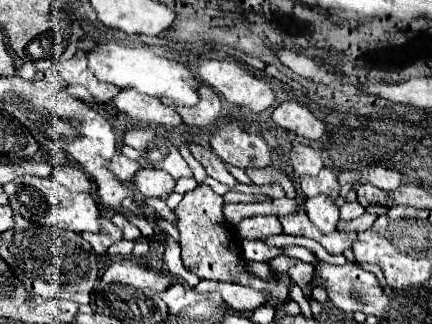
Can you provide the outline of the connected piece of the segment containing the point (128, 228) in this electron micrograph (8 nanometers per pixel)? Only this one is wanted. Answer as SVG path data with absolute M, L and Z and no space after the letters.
M116 214L111 218L111 220L122 230L123 239L132 241L141 237L140 230L122 215Z

